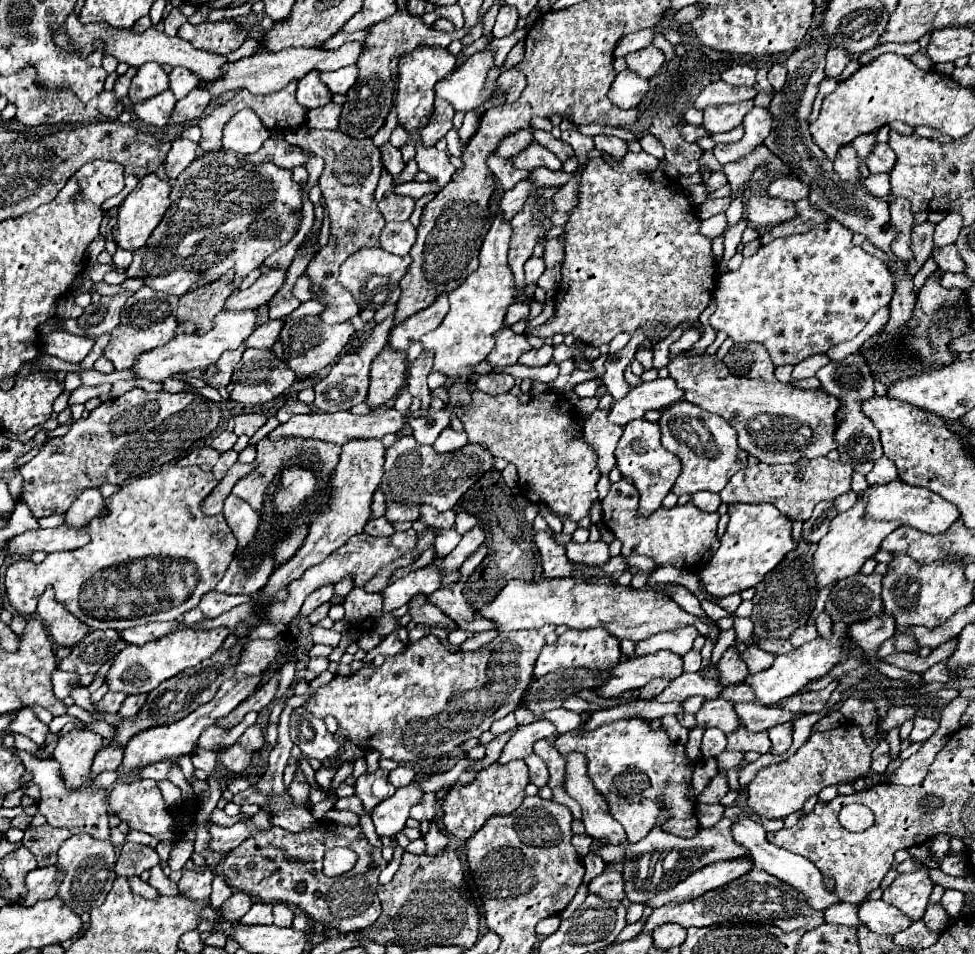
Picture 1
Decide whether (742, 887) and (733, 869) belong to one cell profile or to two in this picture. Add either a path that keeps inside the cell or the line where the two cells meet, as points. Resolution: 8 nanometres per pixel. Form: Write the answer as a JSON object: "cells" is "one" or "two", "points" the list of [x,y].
{"cells":"two","points":[[689,903],[711,890],[716,890],[728,884],[731,880],[736,880],[739,876],[744,876],[754,867]]}

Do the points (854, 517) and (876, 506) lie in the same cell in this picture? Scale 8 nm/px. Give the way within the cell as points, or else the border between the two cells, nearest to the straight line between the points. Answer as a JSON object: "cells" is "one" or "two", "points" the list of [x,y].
{"cells":"two","points":[[859,496],[862,499],[864,497],[866,497],[867,499],[866,519],[886,521],[900,520],[903,521],[904,525]]}

